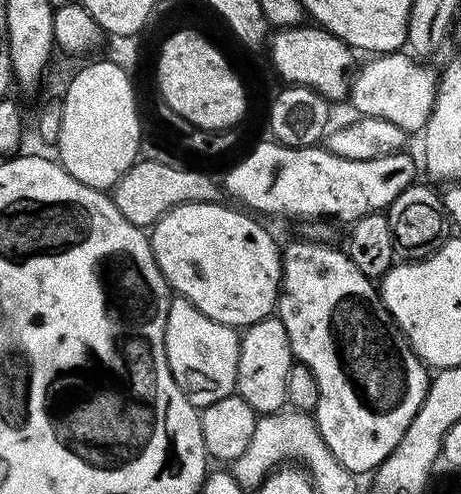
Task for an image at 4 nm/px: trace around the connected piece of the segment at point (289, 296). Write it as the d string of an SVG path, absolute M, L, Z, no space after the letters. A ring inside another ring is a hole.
M296 239L288 248L286 246L283 248L280 268L280 298L276 300L275 314L282 321L282 325L286 325L286 337L290 337L290 349L295 362L305 366L317 381L318 401L314 410L314 418L323 441L329 446L330 452L338 462L348 471L357 477L363 477L364 474L367 476L380 467L382 461L386 461L386 457L390 457L390 453L394 453L398 441L402 441L402 433L406 433L406 429L410 429L410 421L414 421L418 409L422 409L422 401L426 401L430 382L429 368L412 352L412 346L409 345L407 339L385 318L386 312L378 298L377 284L366 278L358 270L358 265L354 265L354 261L350 261L347 250L340 248L339 251L338 248L331 247L328 243L315 243L312 239Z

